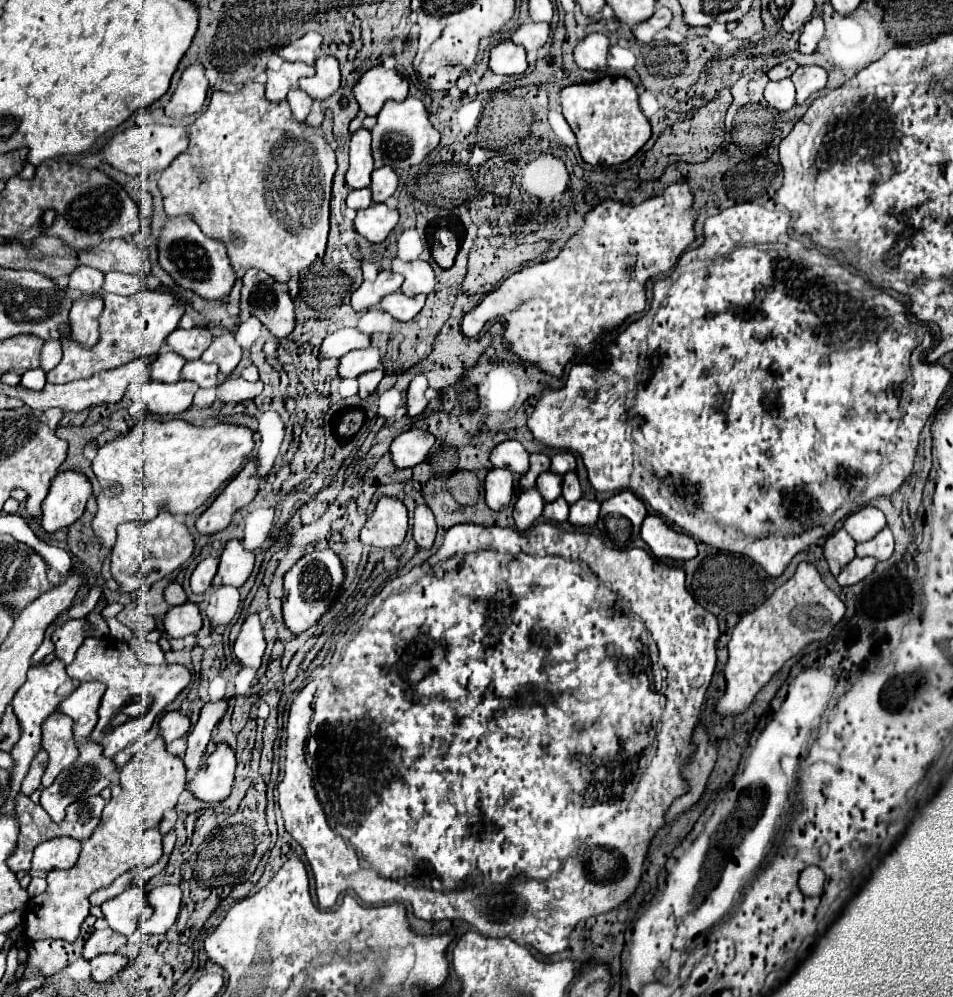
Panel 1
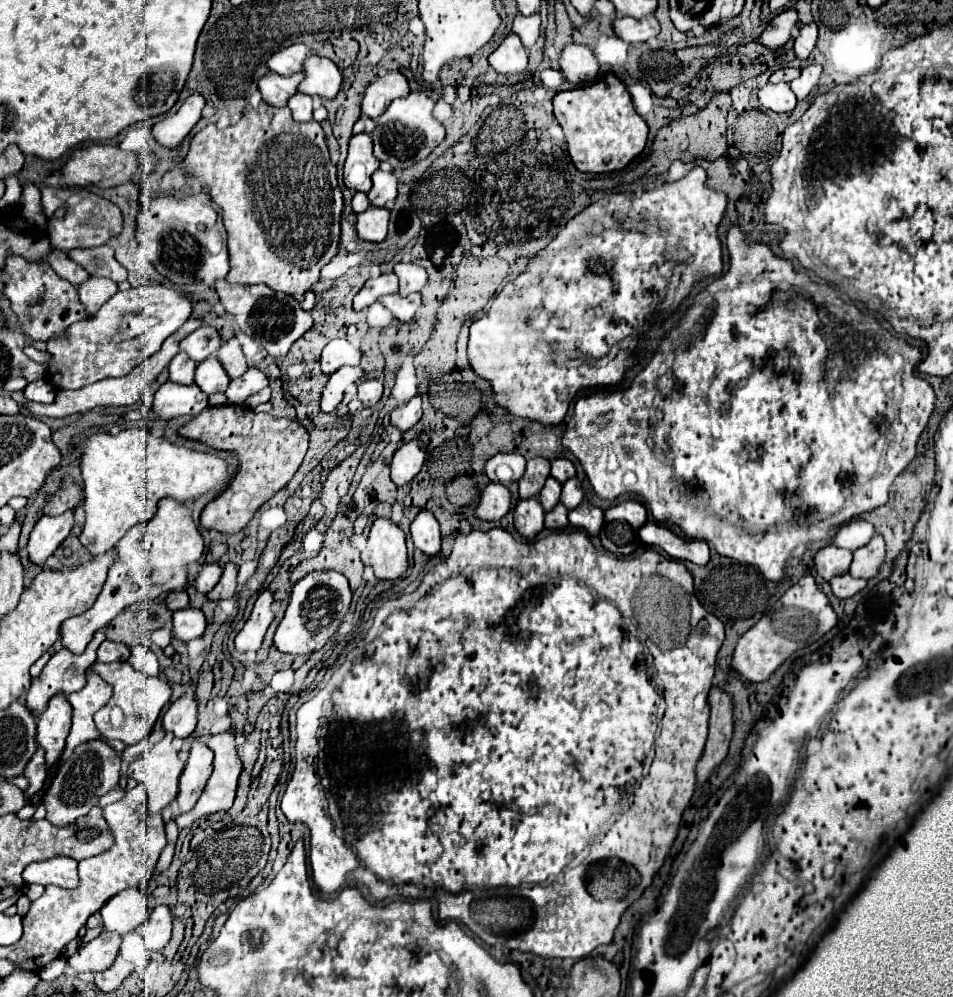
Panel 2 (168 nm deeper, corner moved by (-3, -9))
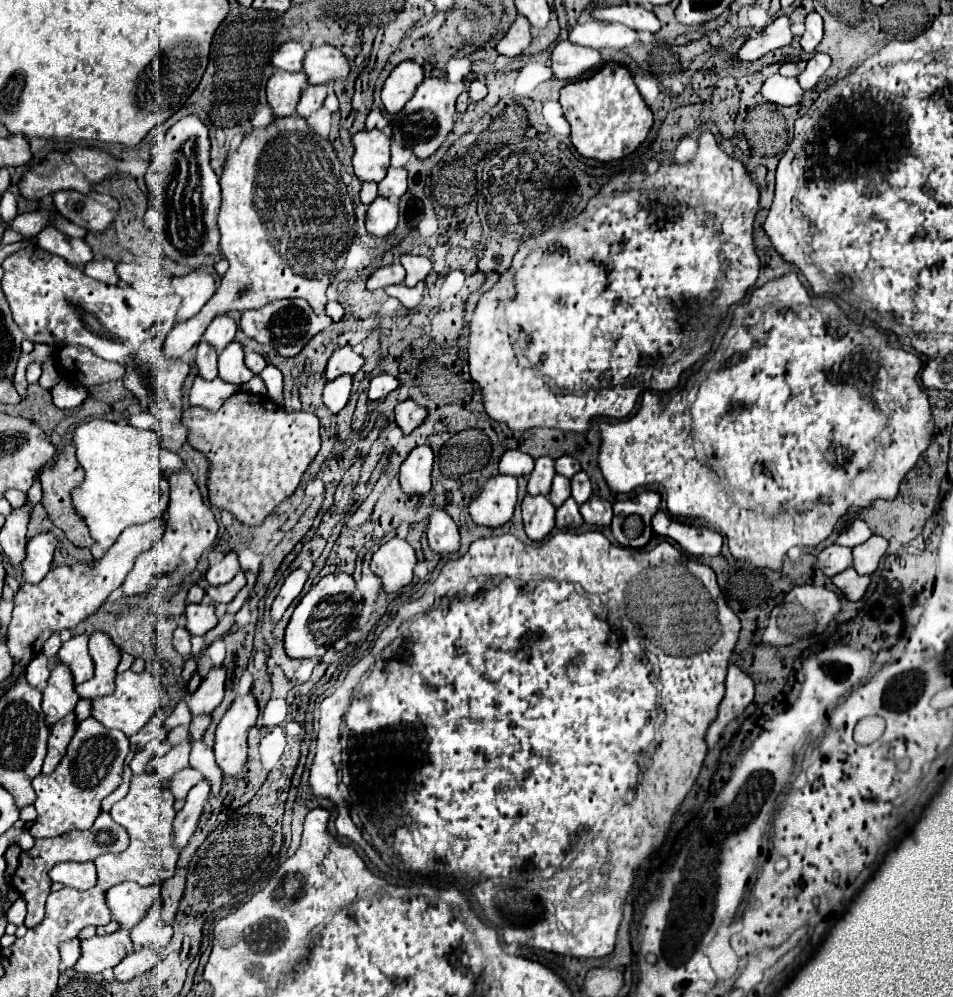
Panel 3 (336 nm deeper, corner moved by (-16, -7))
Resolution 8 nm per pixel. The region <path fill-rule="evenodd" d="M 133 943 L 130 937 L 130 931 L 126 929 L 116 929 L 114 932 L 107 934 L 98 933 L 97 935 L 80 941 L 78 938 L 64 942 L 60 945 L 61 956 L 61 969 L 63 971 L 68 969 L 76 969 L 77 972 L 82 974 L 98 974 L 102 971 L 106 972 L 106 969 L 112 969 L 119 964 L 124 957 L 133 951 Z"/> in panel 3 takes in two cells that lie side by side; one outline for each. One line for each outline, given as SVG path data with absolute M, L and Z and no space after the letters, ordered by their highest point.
M116 929L114 932L107 934L98 933L97 935L81 941L81 953L78 962L74 965L74 969L82 974L98 974L106 969L112 969L119 964L124 957L133 951L133 943L130 937L130 931L126 929Z
M76 938L72 941L64 942L60 945L61 969L63 971L74 969L74 965L78 962L81 953L81 941Z

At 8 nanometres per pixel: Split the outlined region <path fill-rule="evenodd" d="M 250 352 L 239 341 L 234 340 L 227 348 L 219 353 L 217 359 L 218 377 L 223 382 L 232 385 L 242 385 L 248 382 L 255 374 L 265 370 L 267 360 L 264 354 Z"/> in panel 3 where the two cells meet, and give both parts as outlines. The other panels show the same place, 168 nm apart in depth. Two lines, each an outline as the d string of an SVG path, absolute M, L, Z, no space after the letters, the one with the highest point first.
M234 340L219 353L218 377L232 385L242 385L255 374L245 366L245 346Z
M248 348L245 350L245 366L256 375L262 373L267 365L264 354L260 353L261 356L260 354L256 354L256 352L250 352Z

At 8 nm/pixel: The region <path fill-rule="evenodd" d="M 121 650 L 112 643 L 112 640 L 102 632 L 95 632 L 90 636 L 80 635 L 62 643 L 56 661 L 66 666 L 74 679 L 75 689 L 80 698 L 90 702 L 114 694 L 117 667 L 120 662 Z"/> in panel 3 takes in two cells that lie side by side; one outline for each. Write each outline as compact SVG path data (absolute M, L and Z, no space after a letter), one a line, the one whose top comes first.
M100 631L89 636L88 647L95 667L95 674L87 682L75 685L75 689L80 698L95 702L114 694L121 650L112 643L109 636Z
M74 636L62 643L57 654L56 661L70 670L75 685L87 682L95 674L88 643L89 636Z

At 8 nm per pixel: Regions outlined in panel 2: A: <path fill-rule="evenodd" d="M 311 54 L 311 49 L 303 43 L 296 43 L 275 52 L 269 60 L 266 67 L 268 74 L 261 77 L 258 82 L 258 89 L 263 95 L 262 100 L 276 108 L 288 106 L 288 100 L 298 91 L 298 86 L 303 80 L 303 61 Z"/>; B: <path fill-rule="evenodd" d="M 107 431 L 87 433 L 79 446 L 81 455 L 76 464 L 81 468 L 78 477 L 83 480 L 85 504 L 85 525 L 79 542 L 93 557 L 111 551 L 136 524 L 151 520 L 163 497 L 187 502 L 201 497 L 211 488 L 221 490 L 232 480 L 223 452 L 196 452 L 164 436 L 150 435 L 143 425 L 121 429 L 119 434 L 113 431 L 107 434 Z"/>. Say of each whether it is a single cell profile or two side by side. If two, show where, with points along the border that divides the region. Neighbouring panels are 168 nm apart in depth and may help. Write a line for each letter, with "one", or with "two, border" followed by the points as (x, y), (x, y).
A: two, border (268, 71), (275, 71), (281, 75), (291, 75), (296, 71), (301, 71)
B: one

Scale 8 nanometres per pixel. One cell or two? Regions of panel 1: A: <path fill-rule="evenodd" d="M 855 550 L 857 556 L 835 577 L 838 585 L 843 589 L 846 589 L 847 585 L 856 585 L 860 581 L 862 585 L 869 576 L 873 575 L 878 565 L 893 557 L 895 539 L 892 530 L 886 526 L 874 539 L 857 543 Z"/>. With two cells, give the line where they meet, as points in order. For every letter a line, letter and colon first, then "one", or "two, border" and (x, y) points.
A: two, border (857, 556), (872, 556), (880, 563)

